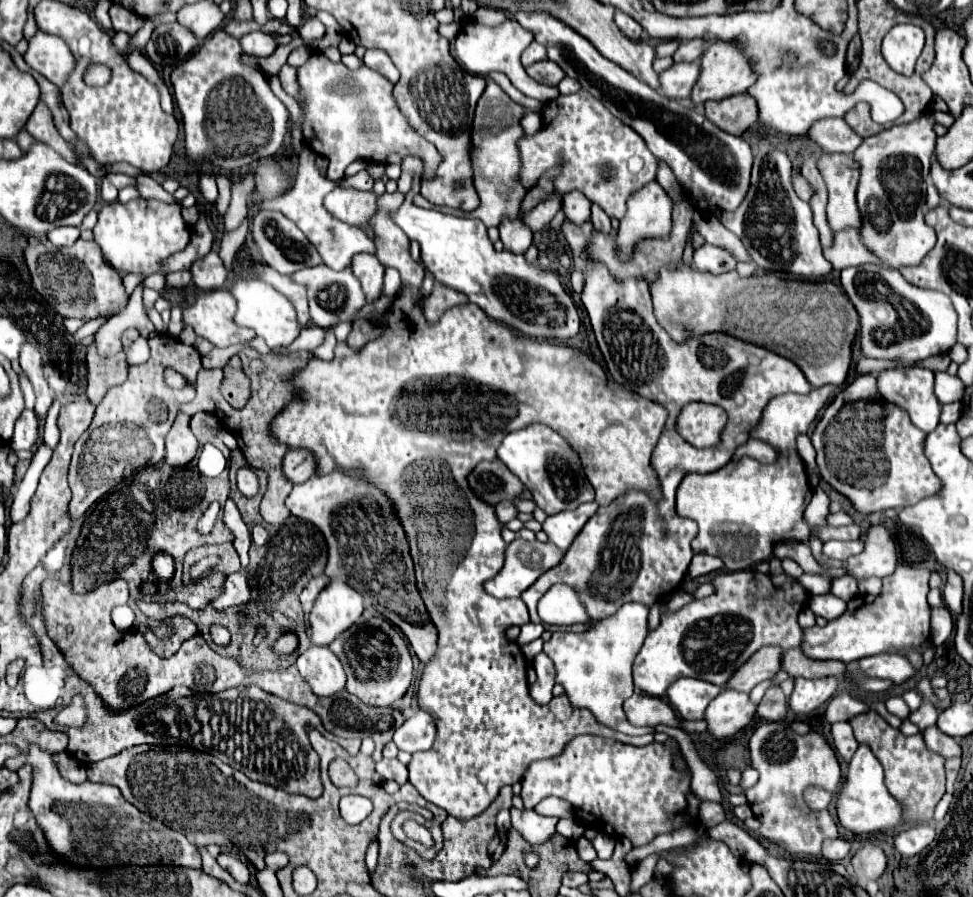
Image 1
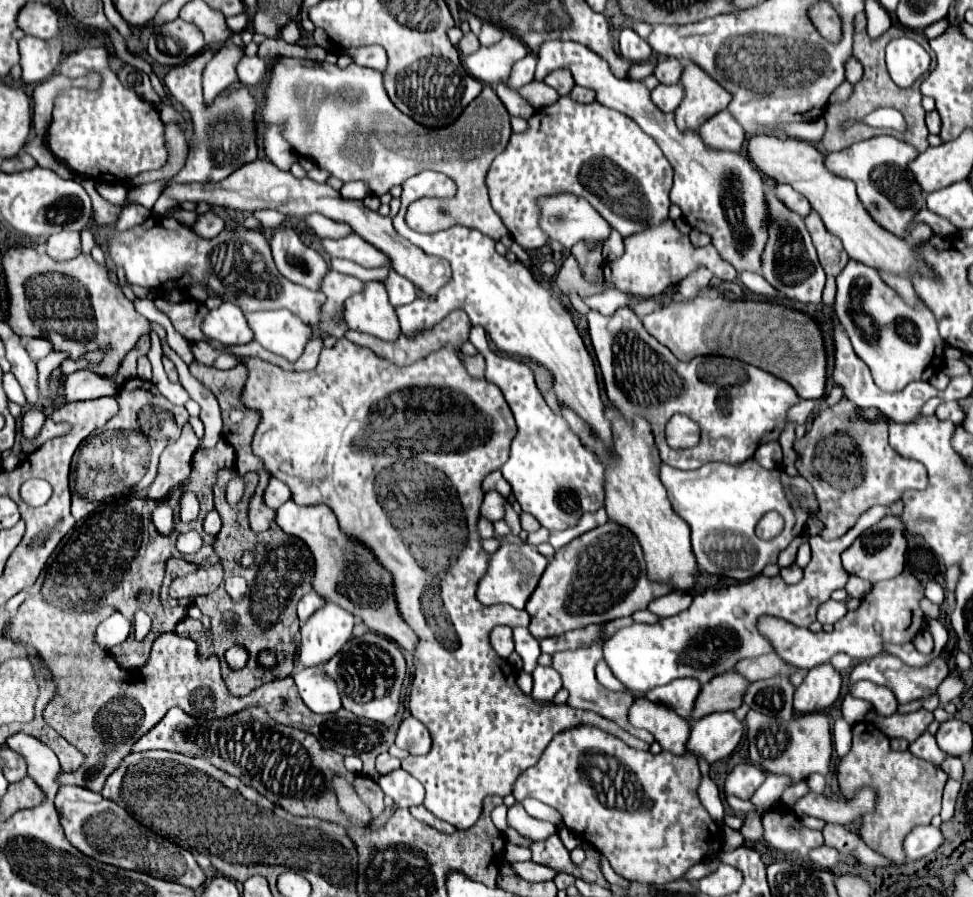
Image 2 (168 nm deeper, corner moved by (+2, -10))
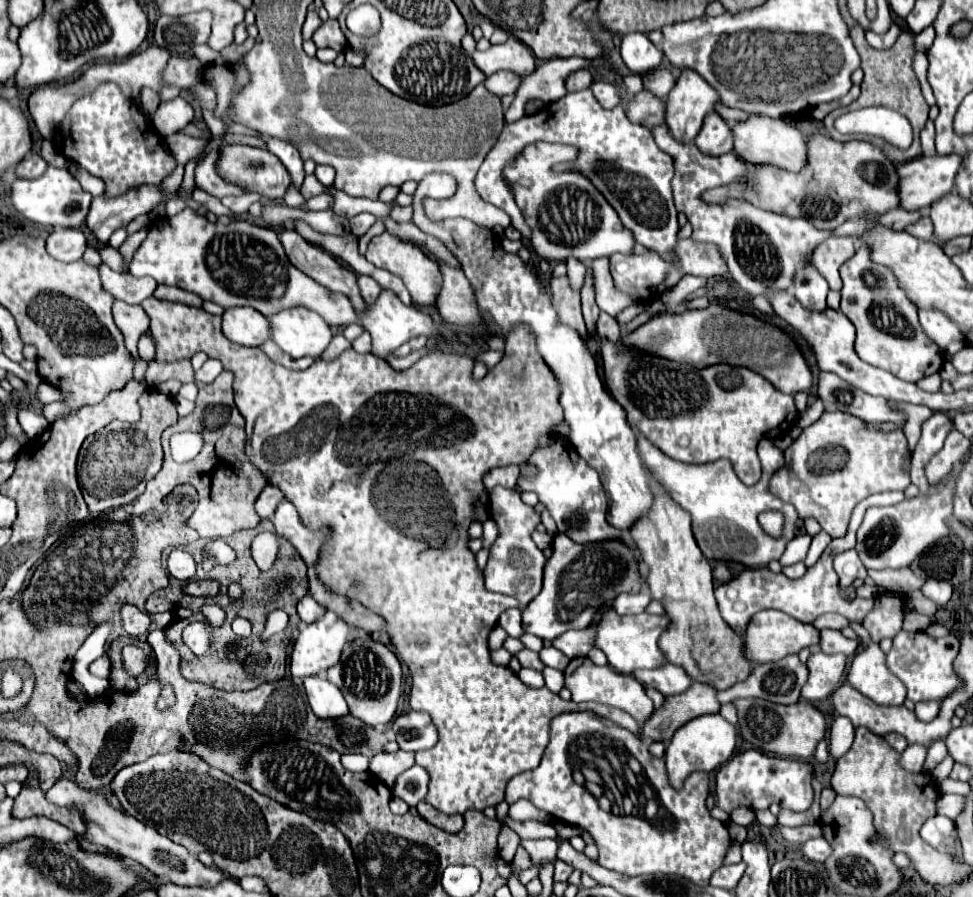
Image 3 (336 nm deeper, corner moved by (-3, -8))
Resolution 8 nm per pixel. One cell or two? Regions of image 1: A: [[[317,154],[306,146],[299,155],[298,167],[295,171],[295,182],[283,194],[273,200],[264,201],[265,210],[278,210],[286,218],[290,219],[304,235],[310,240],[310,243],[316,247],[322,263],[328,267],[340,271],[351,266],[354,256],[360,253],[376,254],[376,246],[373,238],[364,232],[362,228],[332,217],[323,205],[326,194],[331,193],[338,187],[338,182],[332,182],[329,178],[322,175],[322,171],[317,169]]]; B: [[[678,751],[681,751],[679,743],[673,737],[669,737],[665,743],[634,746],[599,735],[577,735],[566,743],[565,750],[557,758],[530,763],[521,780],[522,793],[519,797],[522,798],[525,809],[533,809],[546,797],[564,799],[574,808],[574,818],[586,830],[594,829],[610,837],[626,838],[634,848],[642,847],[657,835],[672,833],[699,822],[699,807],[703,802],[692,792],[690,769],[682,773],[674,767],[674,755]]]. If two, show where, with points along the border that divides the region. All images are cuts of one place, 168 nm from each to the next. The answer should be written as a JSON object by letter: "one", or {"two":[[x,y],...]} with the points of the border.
{"A":"one","B":"one"}

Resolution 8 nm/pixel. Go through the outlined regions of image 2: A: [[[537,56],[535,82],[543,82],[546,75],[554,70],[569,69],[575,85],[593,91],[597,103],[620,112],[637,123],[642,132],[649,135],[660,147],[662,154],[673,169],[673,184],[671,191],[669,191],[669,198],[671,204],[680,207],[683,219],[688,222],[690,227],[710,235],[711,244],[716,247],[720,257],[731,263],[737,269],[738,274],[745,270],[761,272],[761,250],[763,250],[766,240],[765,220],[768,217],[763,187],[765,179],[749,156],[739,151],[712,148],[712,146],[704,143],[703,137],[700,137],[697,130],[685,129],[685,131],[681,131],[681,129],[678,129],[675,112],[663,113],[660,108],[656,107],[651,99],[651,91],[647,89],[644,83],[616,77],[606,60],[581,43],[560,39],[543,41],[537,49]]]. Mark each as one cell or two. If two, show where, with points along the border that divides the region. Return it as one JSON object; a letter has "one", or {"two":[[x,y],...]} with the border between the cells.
{"A":"one"}

